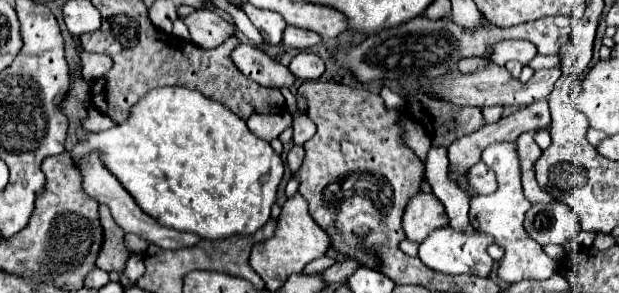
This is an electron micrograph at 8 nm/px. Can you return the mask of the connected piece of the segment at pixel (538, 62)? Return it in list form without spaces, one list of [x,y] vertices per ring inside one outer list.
[[[536,55],[536,57],[528,63],[528,67],[532,67],[532,69],[542,69],[544,65],[550,65],[550,67],[552,67],[552,65],[558,65],[558,63],[560,63],[560,59],[558,59],[556,55],[552,55],[552,57],[550,57],[550,55]]]

